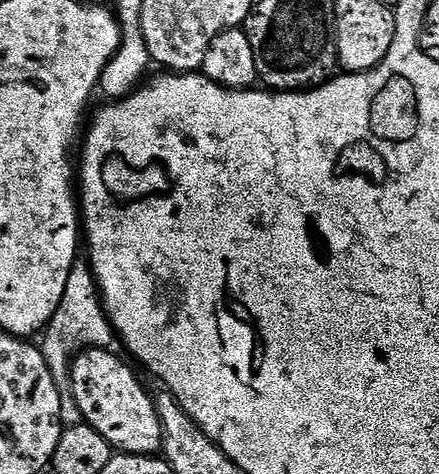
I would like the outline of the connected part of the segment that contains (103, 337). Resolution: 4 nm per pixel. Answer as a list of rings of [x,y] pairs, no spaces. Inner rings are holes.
[[[76,262],[69,273],[69,281],[65,285],[65,293],[61,297],[59,307],[41,335],[43,356],[53,373],[53,381],[62,392],[64,424],[75,425],[81,419],[79,407],[75,403],[75,394],[70,390],[73,360],[84,349],[106,348],[111,335],[113,339],[113,328],[105,314],[97,280],[86,262]]]

